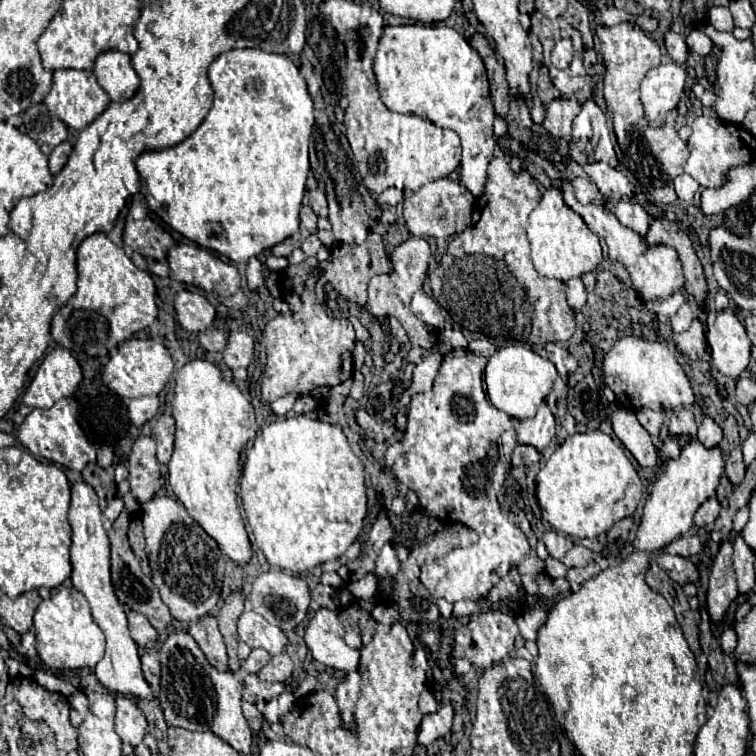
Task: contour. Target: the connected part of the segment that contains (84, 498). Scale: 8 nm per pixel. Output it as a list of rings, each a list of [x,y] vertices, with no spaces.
[[[72,482],[70,488],[72,488],[72,500],[70,500],[70,510],[68,510],[68,520],[72,526],[72,548],[70,548],[72,584],[88,600],[94,622],[100,626],[100,630],[106,636],[106,652],[94,670],[96,678],[102,686],[106,686],[112,692],[118,692],[124,696],[126,694],[140,696],[140,698],[150,700],[152,690],[146,684],[142,670],[140,670],[138,646],[130,638],[124,608],[122,604],[118,604],[118,598],[114,596],[114,586],[110,582],[110,540],[102,526],[102,512],[98,508],[98,496],[94,488],[86,482]]]

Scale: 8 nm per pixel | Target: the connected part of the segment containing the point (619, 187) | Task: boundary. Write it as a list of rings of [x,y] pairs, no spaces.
[[[598,162],[598,164],[586,164],[584,166],[584,172],[596,182],[598,190],[602,192],[602,196],[606,198],[612,198],[612,200],[626,200],[626,198],[632,198],[634,194],[634,186],[628,182],[628,178],[610,168],[608,164],[604,162]]]

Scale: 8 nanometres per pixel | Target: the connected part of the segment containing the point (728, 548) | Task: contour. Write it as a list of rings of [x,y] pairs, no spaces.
[[[722,542],[710,570],[710,584],[706,592],[706,608],[710,620],[716,624],[724,618],[728,606],[738,598],[736,574],[732,568],[732,542]]]

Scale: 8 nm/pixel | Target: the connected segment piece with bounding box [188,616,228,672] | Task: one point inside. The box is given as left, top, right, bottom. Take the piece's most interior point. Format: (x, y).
(205, 631)

